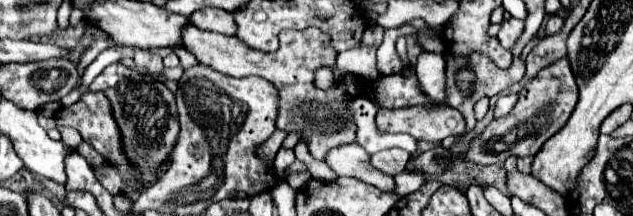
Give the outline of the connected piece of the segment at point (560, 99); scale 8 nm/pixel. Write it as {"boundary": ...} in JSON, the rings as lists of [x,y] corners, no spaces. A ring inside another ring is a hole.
{"boundary":[[[560,58],[558,62],[542,68],[520,92],[520,100],[514,106],[514,110],[502,118],[496,118],[484,134],[472,142],[466,160],[472,160],[474,164],[496,164],[504,162],[510,154],[524,158],[534,156],[540,152],[542,144],[556,134],[570,118],[576,100],[578,100],[578,86],[572,78],[572,70],[568,64],[568,58]]]}

